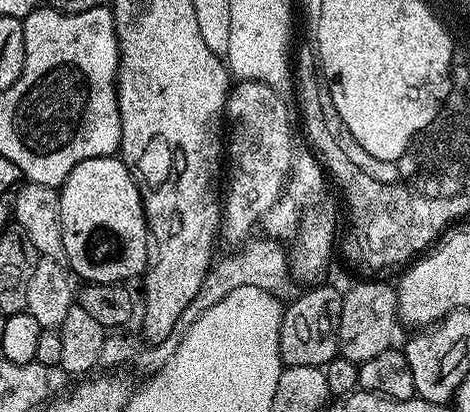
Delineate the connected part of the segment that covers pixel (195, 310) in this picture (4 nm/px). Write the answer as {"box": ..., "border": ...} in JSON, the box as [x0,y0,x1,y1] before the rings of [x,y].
{"box":[180,237,293,326],"border":[[[260,237],[250,238],[245,241],[237,250],[221,261],[216,260],[206,277],[197,295],[193,297],[193,302],[182,312],[180,324],[182,326],[191,325],[209,307],[219,303],[221,299],[235,291],[238,287],[258,287],[263,291],[269,291],[275,297],[284,298],[285,293],[293,286],[293,278],[290,274],[290,258],[284,244],[275,238]]]}

